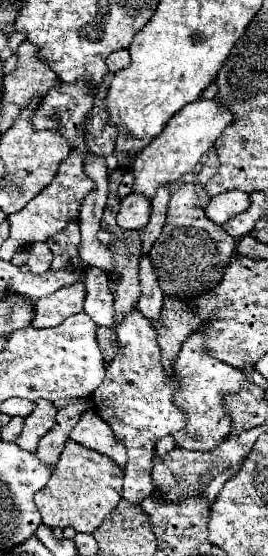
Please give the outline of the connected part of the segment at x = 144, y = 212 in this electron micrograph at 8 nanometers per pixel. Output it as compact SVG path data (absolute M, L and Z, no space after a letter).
M130 193L120 201L116 215L120 229L144 229L150 219L150 201L138 193Z

